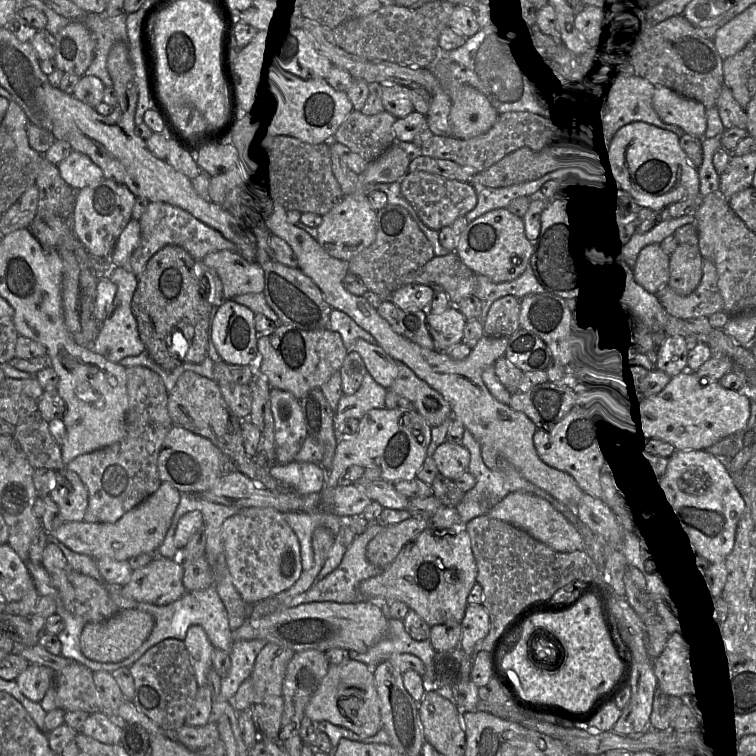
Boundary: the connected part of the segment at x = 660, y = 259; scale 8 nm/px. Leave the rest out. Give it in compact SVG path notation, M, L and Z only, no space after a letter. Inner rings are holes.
M650 244L639 254L635 262L635 276L640 285L649 293L657 295L669 281L670 256L662 249L660 244Z

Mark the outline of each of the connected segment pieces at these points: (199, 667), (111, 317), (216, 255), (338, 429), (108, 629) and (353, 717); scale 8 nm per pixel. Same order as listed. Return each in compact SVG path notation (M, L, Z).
M200 625L190 626L183 642L190 655L198 687L207 685L207 674L212 668L212 654L215 647Z
M123 266L113 267L109 278L116 287L110 313L100 325L98 336L92 350L112 363L119 363L123 358L138 356L144 352L144 344L140 340L137 323L131 311L131 300L137 287L137 277Z
M221 250L207 254L201 261L213 270L222 282L225 300L264 290L264 270L257 263L245 260L237 251Z
M366 372L358 390L351 394L343 394L334 412L333 425L336 434L343 437L342 430L349 418L360 419L374 408L385 408L387 389L377 383L369 372Z
M120 610L102 622L87 622L80 635L80 648L85 657L101 663L120 662L131 656L149 637L155 621L151 614L138 610Z
M351 659L337 665L330 664L327 674L306 705L304 715L315 723L327 721L361 737L374 736L382 727L372 668Z

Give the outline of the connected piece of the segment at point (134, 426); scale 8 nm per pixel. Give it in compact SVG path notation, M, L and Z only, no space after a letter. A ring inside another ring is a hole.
M142 366L125 369L128 394L125 436L110 446L77 456L65 465L80 477L87 488L88 506L83 518L85 522L117 522L156 492L162 483L157 460L161 445L173 426L168 413L169 392L154 371Z

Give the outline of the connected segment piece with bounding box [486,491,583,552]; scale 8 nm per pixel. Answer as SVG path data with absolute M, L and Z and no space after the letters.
M514 491L495 504L487 514L518 527L550 548L561 551L583 550L583 536L549 501L523 491Z

